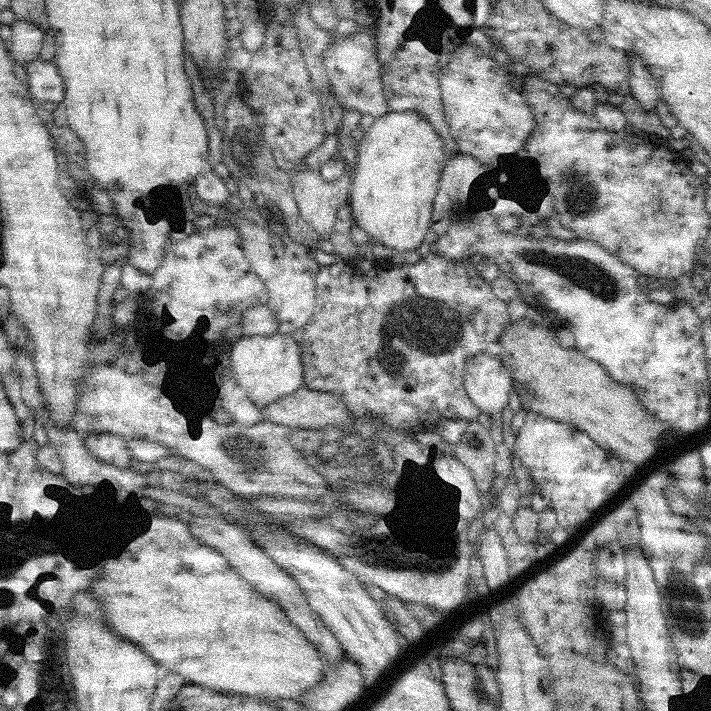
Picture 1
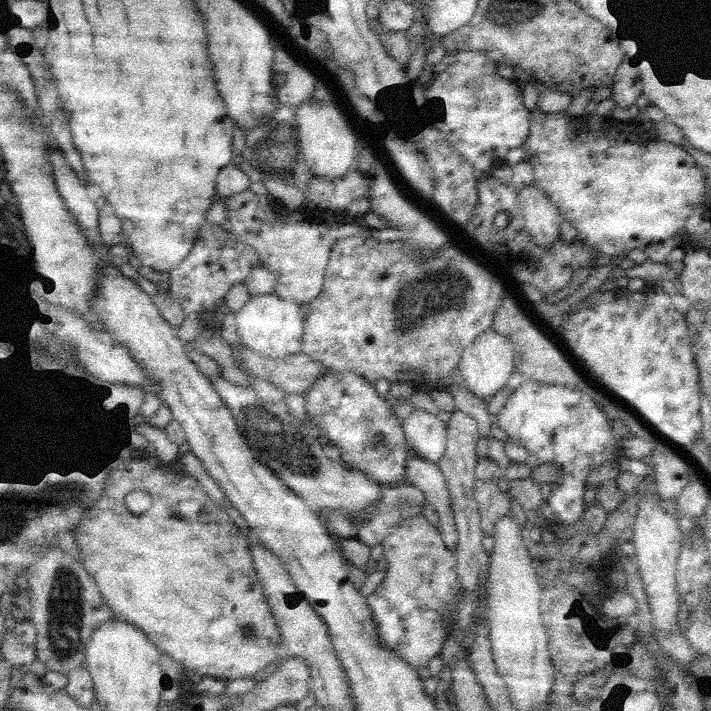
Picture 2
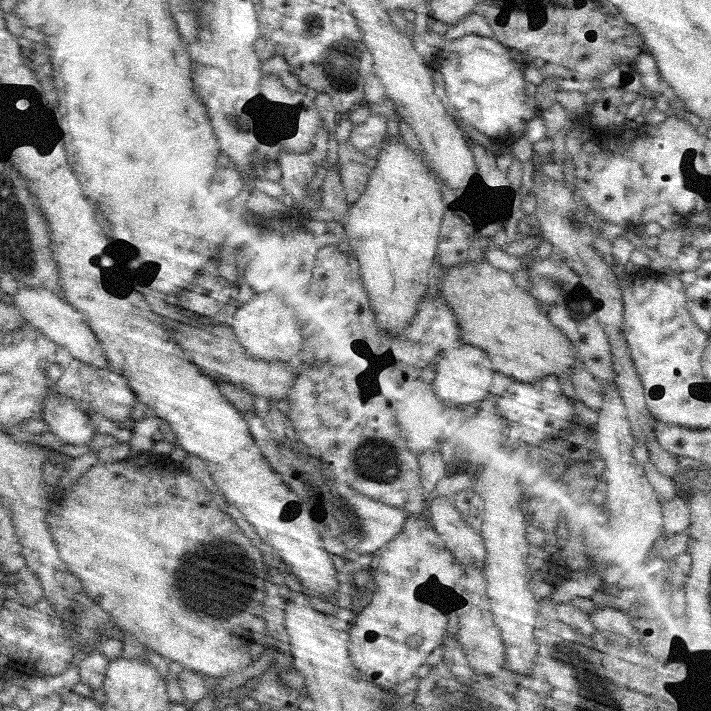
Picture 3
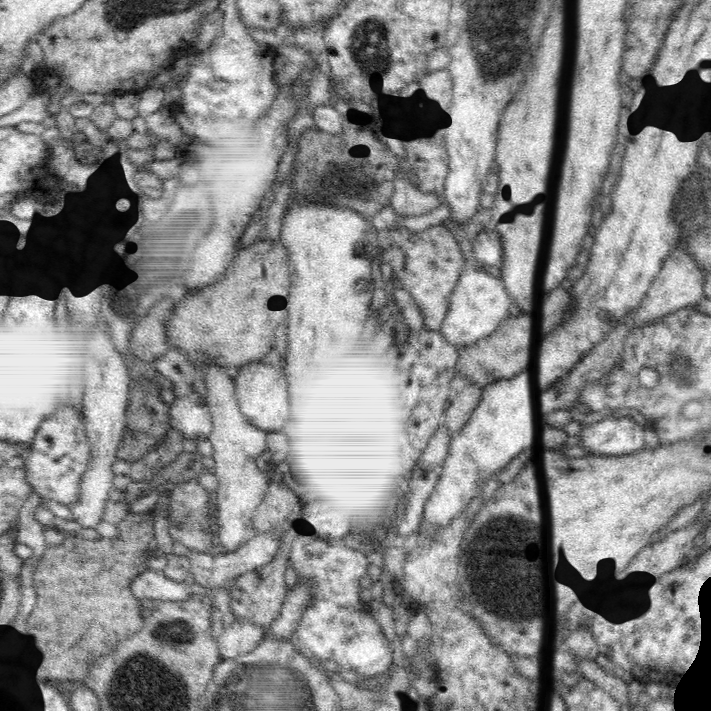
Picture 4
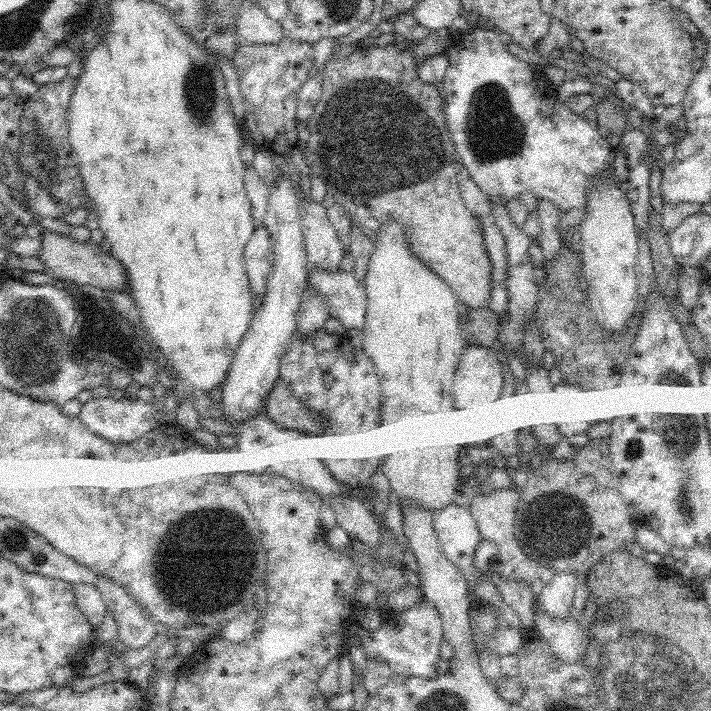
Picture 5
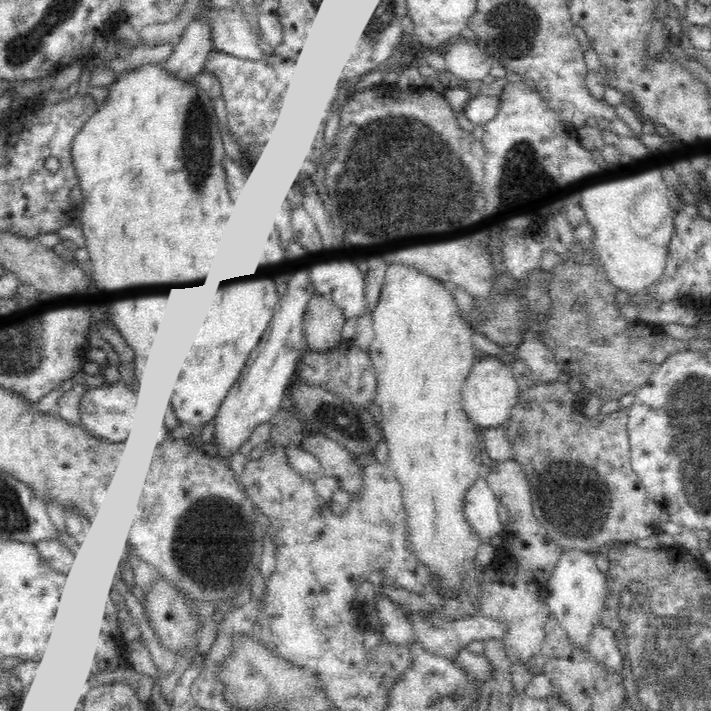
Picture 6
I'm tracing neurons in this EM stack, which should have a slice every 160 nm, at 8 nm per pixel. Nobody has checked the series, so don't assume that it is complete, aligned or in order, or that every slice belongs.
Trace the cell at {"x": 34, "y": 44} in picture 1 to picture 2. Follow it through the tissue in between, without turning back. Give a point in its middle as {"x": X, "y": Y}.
{"x": 27, "y": 11}

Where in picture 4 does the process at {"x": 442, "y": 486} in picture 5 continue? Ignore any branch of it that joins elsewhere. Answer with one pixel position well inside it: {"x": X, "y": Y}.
{"x": 331, "y": 247}

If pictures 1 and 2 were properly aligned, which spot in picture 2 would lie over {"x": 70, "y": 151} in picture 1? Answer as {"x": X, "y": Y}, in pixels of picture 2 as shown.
{"x": 75, "y": 153}

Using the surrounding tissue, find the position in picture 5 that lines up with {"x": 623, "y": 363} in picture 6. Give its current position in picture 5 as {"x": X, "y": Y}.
{"x": 604, "y": 352}

